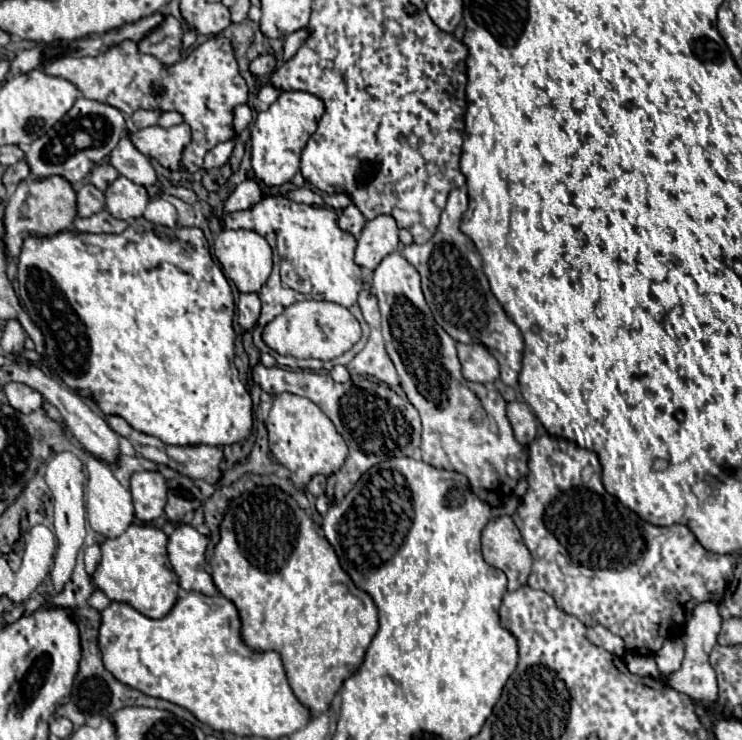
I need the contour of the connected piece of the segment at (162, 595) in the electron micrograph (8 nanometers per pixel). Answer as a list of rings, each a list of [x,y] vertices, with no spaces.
[[[131,525],[123,535],[101,543],[101,559],[91,575],[93,585],[111,601],[123,601],[151,619],[165,617],[177,601],[177,575],[167,557],[167,535],[157,527]]]

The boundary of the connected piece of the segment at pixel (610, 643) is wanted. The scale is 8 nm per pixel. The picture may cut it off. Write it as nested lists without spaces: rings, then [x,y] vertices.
[[[601,625],[589,627],[589,629],[587,629],[587,639],[589,639],[595,647],[601,647],[601,649],[617,655],[617,657],[623,657],[625,651],[627,651],[623,639],[617,637],[617,635],[613,635],[609,629],[605,629],[605,627],[601,627]]]

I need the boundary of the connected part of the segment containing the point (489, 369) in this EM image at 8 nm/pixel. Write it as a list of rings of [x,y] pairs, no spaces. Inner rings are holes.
[[[459,343],[457,351],[459,351],[463,377],[467,381],[477,381],[477,383],[487,385],[499,377],[499,365],[485,347]]]

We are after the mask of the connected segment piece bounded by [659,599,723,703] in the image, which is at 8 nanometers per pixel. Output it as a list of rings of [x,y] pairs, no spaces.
[[[709,599],[709,601],[701,601],[695,611],[693,617],[689,619],[689,623],[685,625],[685,659],[681,663],[681,667],[669,675],[659,675],[659,679],[663,683],[667,683],[671,689],[689,695],[695,701],[703,701],[703,703],[713,703],[717,699],[717,679],[715,679],[715,671],[709,665],[709,651],[713,649],[713,645],[717,643],[717,635],[721,631],[721,615],[717,611],[719,601],[717,599]]]

